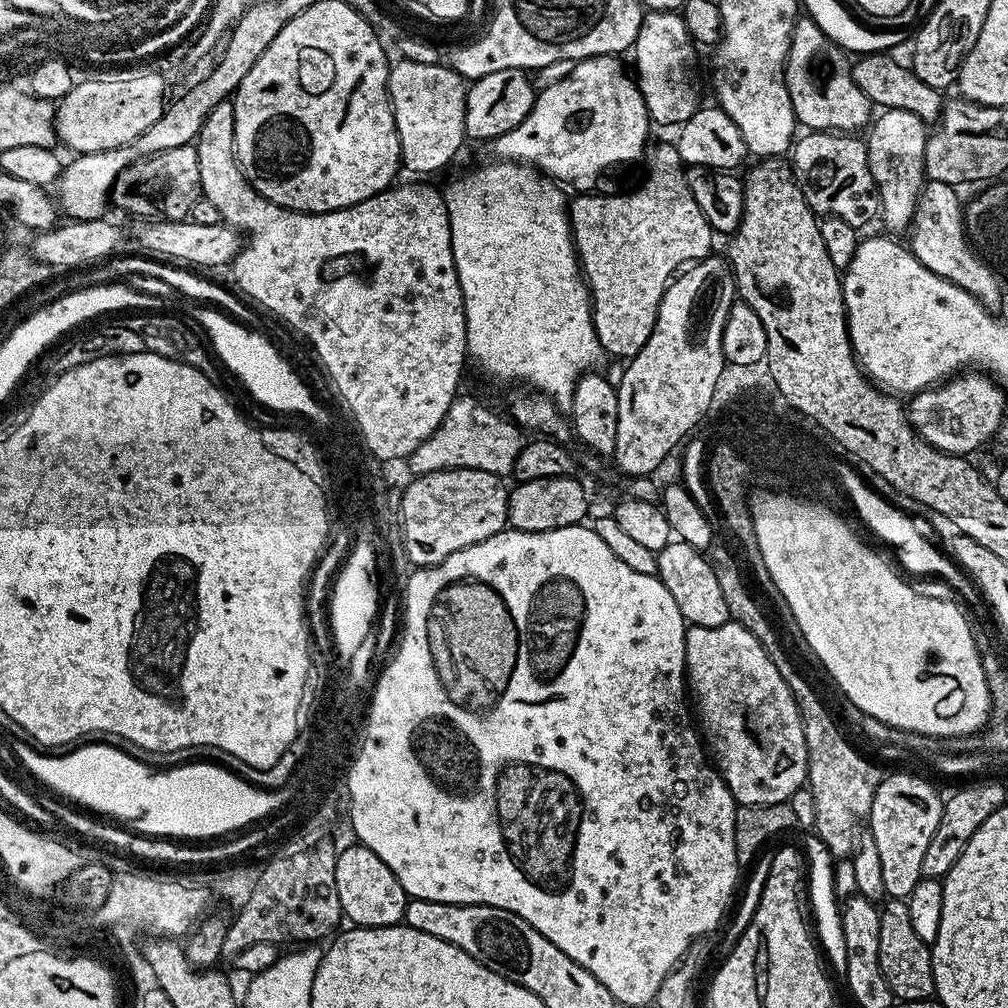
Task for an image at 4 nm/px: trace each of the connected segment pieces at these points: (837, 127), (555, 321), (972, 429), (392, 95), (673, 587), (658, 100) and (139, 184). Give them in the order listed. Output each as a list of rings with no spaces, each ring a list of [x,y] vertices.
[[[804,14],[797,19],[784,77],[796,119],[805,129],[856,134],[873,119],[872,99],[854,82],[849,61],[844,59],[845,53],[810,17]]]
[[[497,159],[496,164],[484,164],[465,176],[460,176],[449,188],[443,189],[446,210],[450,218],[450,242],[454,250],[454,266],[458,270],[458,282],[462,286],[464,313],[466,314],[466,338],[468,356],[476,359],[476,364],[488,376],[496,380],[521,380],[521,385],[551,396],[557,408],[571,409],[574,386],[580,377],[591,373],[592,368],[602,357],[602,349],[592,321],[592,298],[588,285],[582,275],[582,269],[576,254],[576,245],[572,242],[572,226],[568,218],[569,201],[564,201],[565,189],[557,181],[547,177],[533,165],[521,164],[515,160]]]
[[[964,372],[948,381],[925,388],[923,391],[915,393],[907,401],[906,411],[908,422],[916,429],[917,434],[928,444],[952,455],[971,455],[972,451],[978,449],[988,440],[991,441],[1000,428],[1000,424],[1005,419],[1006,398],[1005,389],[990,376],[980,372]]]
[[[402,60],[388,70],[388,99],[392,102],[392,113],[400,139],[400,158],[405,169],[412,172],[436,172],[444,168],[456,156],[456,151],[466,144],[464,123],[466,122],[466,98],[468,88],[464,77],[458,75],[447,63],[434,65]]]
[[[673,539],[664,549],[656,553],[658,570],[662,586],[670,590],[678,610],[682,610],[685,625],[693,628],[713,628],[729,623],[726,610],[726,598],[722,598],[722,586],[718,586],[716,569],[713,562],[707,560],[705,553],[686,542]]]
[[[647,11],[643,18],[642,26],[638,30],[638,38],[632,47],[632,55],[634,54],[634,62],[636,64],[636,72],[634,68],[634,76],[639,86],[643,101],[646,102],[649,119],[656,125],[677,127],[684,124],[696,112],[700,106],[698,101],[698,90],[695,84],[690,81],[692,74],[692,66],[696,56],[696,50],[692,36],[686,30],[683,15],[675,12]]]
[[[192,144],[174,150],[162,150],[153,156],[136,160],[114,182],[110,197],[113,205],[121,204],[136,218],[186,220],[196,200],[201,199],[198,154]]]

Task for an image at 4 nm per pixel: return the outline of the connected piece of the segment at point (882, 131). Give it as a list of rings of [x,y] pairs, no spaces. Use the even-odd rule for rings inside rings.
[[[889,108],[881,111],[871,121],[867,132],[868,165],[876,183],[876,191],[880,193],[880,222],[896,232],[903,228],[905,231],[912,223],[916,200],[920,197],[921,187],[926,180],[924,147],[928,137],[925,121],[910,114],[910,110]]]

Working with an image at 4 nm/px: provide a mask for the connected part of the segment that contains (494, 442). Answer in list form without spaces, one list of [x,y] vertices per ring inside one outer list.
[[[461,395],[450,410],[446,410],[446,418],[442,418],[438,430],[434,430],[434,434],[430,434],[430,438],[426,438],[422,446],[407,457],[406,464],[413,468],[416,476],[447,468],[473,468],[492,472],[501,478],[507,477],[518,454],[522,454],[526,432],[519,424],[501,416],[479,404],[474,397]]]

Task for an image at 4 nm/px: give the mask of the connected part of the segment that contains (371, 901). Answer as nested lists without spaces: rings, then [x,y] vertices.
[[[352,842],[349,848],[341,847],[336,853],[334,886],[338,886],[340,911],[358,928],[385,928],[403,921],[410,899],[407,892],[394,878],[394,870],[374,854],[365,844]]]

